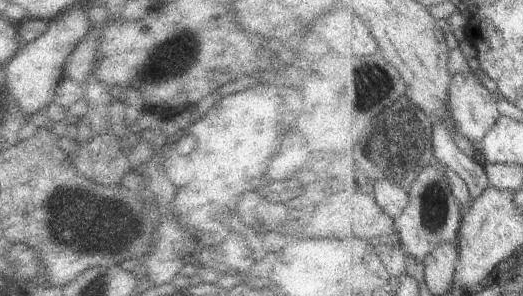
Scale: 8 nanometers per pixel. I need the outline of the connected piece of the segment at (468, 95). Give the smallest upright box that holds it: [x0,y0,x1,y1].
[451,73,502,146]

